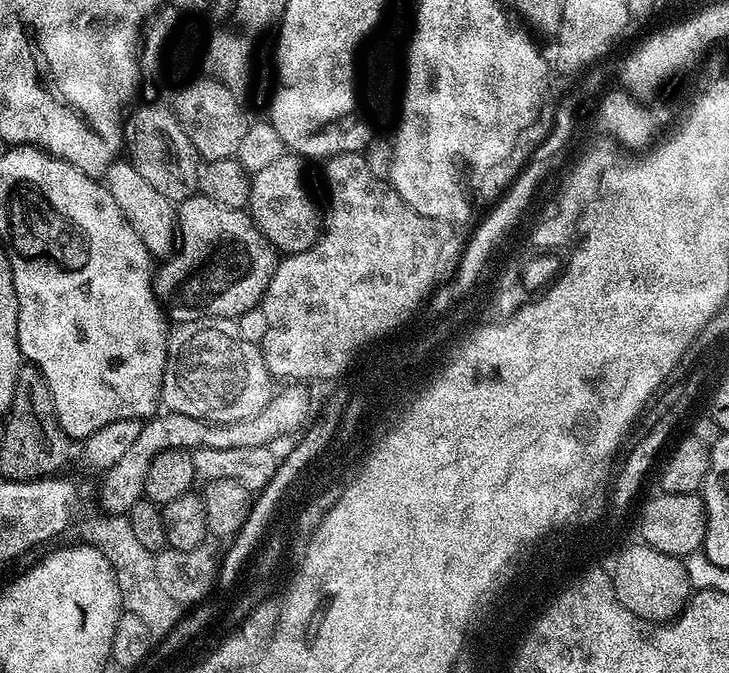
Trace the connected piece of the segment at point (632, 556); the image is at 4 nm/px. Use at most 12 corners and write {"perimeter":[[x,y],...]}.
{"perimeter":[[629,543],[610,575],[619,604],[653,624],[694,591],[678,556]]}

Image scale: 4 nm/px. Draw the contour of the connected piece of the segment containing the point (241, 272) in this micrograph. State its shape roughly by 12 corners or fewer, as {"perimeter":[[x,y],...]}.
{"perimeter":[[179,201],[154,276],[173,321],[257,307],[278,263],[247,211]]}

